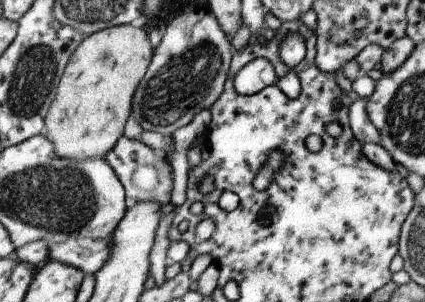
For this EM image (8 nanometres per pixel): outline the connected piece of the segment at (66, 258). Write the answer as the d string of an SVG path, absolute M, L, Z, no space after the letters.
M111 236L103 240L74 238L65 242L49 242L49 261L78 266L87 274L96 274L104 267L111 252Z

